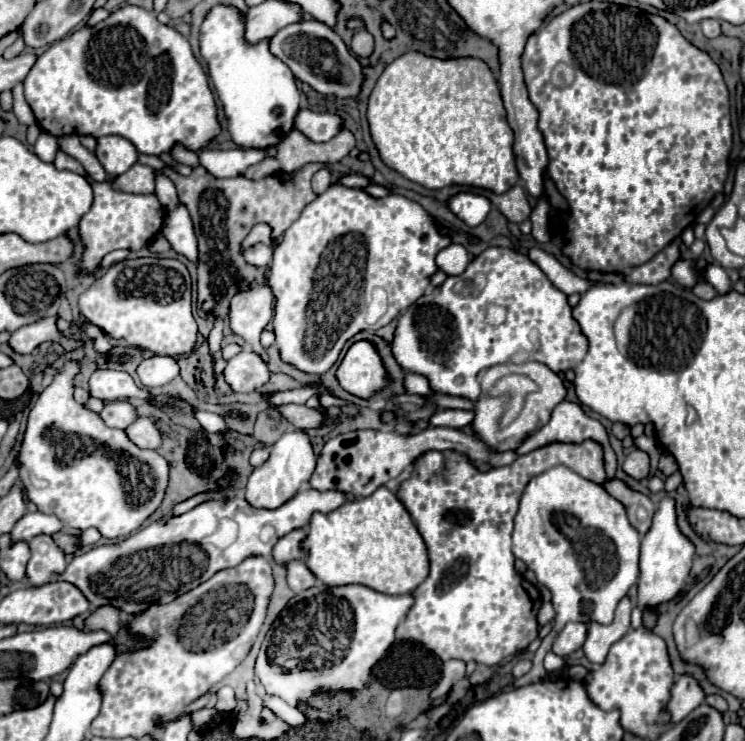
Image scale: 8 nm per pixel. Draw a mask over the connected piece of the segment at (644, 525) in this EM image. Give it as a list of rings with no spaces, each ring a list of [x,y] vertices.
[[[619,479],[607,481],[605,489],[619,503],[623,503],[623,507],[627,511],[627,517],[629,517],[631,525],[637,529],[637,533],[645,535],[645,531],[649,531],[649,523],[653,523],[653,511],[655,511],[655,505],[651,503],[651,499],[647,495],[643,495],[643,493],[637,493],[637,491],[629,489]]]

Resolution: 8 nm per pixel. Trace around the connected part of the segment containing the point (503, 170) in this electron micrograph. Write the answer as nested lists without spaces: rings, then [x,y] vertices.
[[[419,51],[397,57],[385,67],[369,97],[367,119],[385,165],[427,189],[469,185],[505,193],[519,181],[513,155],[513,129],[507,123],[499,85],[481,59],[429,59],[429,55],[421,55]]]

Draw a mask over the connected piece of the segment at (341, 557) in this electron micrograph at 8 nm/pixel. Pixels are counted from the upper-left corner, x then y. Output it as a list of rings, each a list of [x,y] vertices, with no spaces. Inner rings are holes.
[[[379,487],[373,495],[349,501],[331,513],[315,513],[311,517],[309,535],[303,541],[303,547],[307,551],[307,567],[317,575],[317,579],[321,579],[329,587],[359,583],[379,593],[407,595],[413,587],[423,583],[429,575],[427,547],[413,519],[409,517],[409,513],[405,511],[397,495],[389,491],[387,487]]]

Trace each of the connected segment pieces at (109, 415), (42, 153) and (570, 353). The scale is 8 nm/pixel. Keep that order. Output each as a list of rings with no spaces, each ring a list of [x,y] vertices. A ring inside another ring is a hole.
[[[113,401],[105,405],[101,417],[109,427],[125,429],[129,423],[133,423],[133,419],[137,419],[137,409],[129,401]]]
[[[41,133],[35,143],[35,155],[47,163],[53,163],[57,153],[57,139],[49,133]]]
[[[487,247],[467,265],[463,275],[447,277],[443,285],[435,287],[431,293],[421,295],[421,299],[399,313],[391,353],[403,371],[427,377],[431,391],[477,401],[481,397],[481,375],[489,367],[499,363],[539,361],[555,373],[563,373],[567,369],[573,369],[583,359],[583,355],[587,353],[587,339],[571,315],[567,295],[547,279],[547,275],[535,261],[531,261],[527,255],[515,253],[513,249]],[[477,277],[483,279],[483,285],[479,289],[475,281]],[[489,305],[507,309],[505,321],[497,327],[491,327],[485,321]]]

